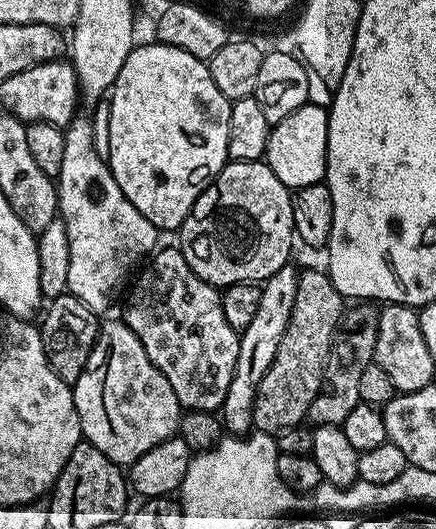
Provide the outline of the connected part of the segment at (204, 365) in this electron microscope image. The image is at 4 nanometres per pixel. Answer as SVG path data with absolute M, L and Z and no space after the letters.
M176 245L169 246L166 250L158 249L144 263L136 278L128 287L129 295L128 290L124 295L126 298L123 321L127 328L131 328L135 336L139 336L143 352L147 352L151 364L155 364L155 368L159 368L159 372L167 376L171 392L175 392L186 411L220 411L223 400L227 400L227 388L231 388L231 376L235 376L235 360L239 360L241 343L239 331L231 328L231 324L227 324L227 316L223 316L221 290L195 276L191 264L187 264L183 252Z

